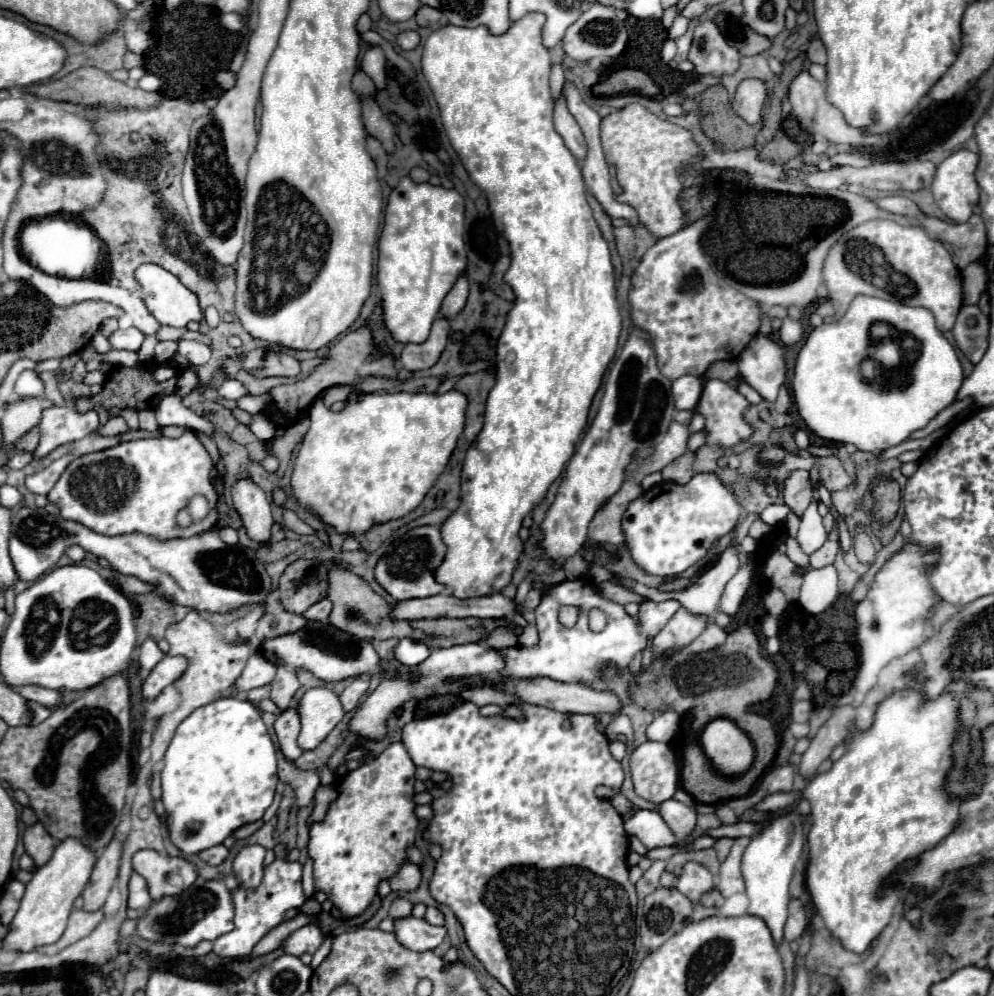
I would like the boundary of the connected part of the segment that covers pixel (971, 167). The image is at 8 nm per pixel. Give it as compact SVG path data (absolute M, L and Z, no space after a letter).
M960 149L952 155L948 155L938 167L936 167L936 175L932 179L930 191L934 195L934 201L938 203L938 207L956 223L966 223L972 215L974 205L978 203L978 183L976 183L976 167L978 167L978 155L968 151L968 149Z

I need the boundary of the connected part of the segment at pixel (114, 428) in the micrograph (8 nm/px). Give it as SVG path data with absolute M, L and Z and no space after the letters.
M114 417L106 425L102 425L96 433L100 433L100 435L118 435L118 433L124 433L124 431L128 431L126 421L122 417Z

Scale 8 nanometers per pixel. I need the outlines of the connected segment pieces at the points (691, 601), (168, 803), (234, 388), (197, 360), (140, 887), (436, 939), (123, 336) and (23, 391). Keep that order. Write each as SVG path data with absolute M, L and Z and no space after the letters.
M732 541L722 553L720 557L712 563L710 569L706 569L698 581L688 587L684 593L662 593L658 589L648 589L640 583L634 581L624 581L622 583L626 587L632 587L638 595L648 597L650 601L664 601L664 599L676 599L680 601L690 613L696 615L708 615L710 621L712 617L720 611L720 597L722 591L726 587L726 583L734 577L734 573L738 571L740 561L738 561L738 545Z
M222 697L204 707L198 707L184 719L164 755L162 769L162 803L166 809L166 825L170 841L184 855L198 855L204 849L224 843L238 827L262 819L264 811L272 805L278 785L276 745L262 721L260 709L242 697Z
M228 379L228 381L218 389L218 393L220 393L220 397L224 397L224 399L234 399L234 401L238 401L240 397L246 397L246 395L248 395L248 389L244 387L244 383L240 383L240 381L236 381L236 379Z
M180 339L178 341L178 353L180 355L186 355L188 363L198 367L198 365L206 365L210 355L212 355L212 349L200 341L188 341L188 339Z
M134 873L128 887L130 887L130 899L128 899L130 909L148 909L152 905L152 899L148 895L148 885L144 883L142 875Z
M416 917L396 919L396 931L394 931L398 941L412 951L436 949L444 941L446 933L448 933L446 927L430 925L426 919Z
M126 329L126 331L114 331L110 335L110 345L112 349L130 349L130 351L138 351L140 345L144 341L144 335L138 329Z
M24 371L14 387L16 395L26 397L26 395L34 395L34 397L42 397L44 395L44 381L40 379L40 375L36 371Z

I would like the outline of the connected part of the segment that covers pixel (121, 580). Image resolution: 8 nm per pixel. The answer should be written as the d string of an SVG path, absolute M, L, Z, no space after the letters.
M112 569L112 575L114 575L118 587L126 595L144 595L144 593L152 593L154 591L152 583L144 583L142 579L136 579L132 575L120 575L120 571L116 571L116 569Z

